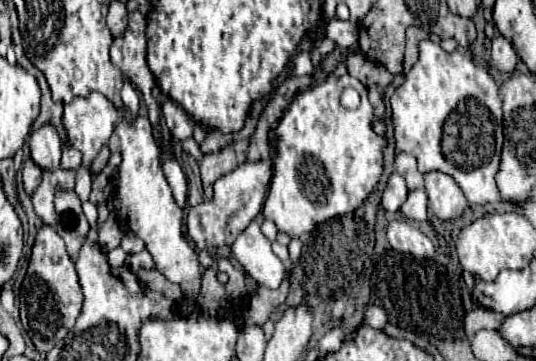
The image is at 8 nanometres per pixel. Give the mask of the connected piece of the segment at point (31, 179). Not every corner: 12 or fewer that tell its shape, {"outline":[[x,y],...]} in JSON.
{"outline":[[23,164],[23,190],[31,196],[41,184],[39,166]]}

